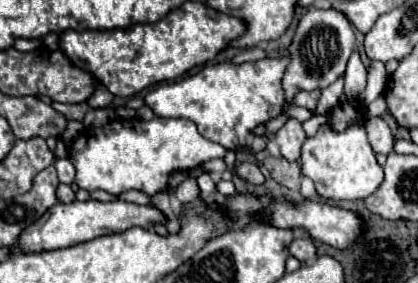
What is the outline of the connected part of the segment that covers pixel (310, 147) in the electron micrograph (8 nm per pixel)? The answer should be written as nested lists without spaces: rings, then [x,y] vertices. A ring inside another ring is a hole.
[[[362,122],[350,124],[342,132],[336,132],[330,126],[322,124],[314,136],[304,140],[300,152],[300,168],[304,176],[314,180],[318,194],[332,200],[362,200],[372,194],[384,180],[382,166],[374,158],[374,150],[368,142]]]

